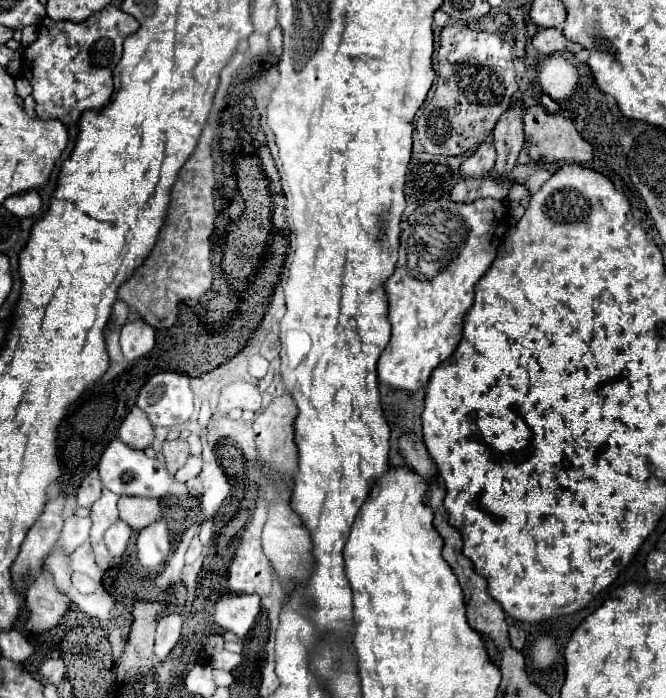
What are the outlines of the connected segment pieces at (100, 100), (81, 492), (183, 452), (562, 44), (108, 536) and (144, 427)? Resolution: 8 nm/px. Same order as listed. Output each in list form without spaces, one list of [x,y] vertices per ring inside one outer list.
[[[114,4],[92,14],[80,24],[44,18],[38,26],[36,42],[22,52],[22,76],[32,84],[38,118],[76,122],[84,110],[106,106],[114,92],[112,70],[122,58],[122,44],[136,30],[136,18]]]
[[[94,468],[80,484],[78,488],[78,494],[76,494],[76,502],[78,506],[84,506],[84,508],[90,508],[102,494],[102,482],[100,482],[100,476],[98,476],[98,470]]]
[[[166,440],[162,444],[162,454],[164,454],[164,462],[170,474],[176,474],[178,468],[182,468],[186,464],[186,460],[190,458],[190,446],[186,440]]]
[[[544,28],[534,36],[534,46],[542,54],[552,54],[552,52],[564,52],[568,48],[568,40],[564,38],[562,30],[558,28]]]
[[[118,520],[118,522],[104,534],[104,542],[106,542],[108,548],[112,548],[110,552],[112,552],[114,556],[120,556],[120,554],[124,554],[130,536],[132,536],[132,528],[130,528],[126,522]]]
[[[132,408],[132,412],[124,418],[124,422],[120,424],[118,430],[118,438],[136,448],[136,450],[144,450],[146,446],[152,446],[154,440],[154,428],[148,422],[148,416],[140,410],[140,408]]]

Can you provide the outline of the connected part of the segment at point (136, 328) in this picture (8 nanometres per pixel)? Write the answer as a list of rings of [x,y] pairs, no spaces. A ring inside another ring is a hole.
[[[144,320],[128,322],[120,332],[120,346],[126,360],[138,360],[140,356],[148,354],[154,348],[156,332]]]

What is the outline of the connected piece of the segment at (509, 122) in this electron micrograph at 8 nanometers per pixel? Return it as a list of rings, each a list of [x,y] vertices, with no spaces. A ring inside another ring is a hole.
[[[510,104],[510,110],[506,110],[498,124],[494,126],[492,134],[494,134],[494,146],[498,152],[498,160],[494,170],[500,174],[500,178],[508,176],[518,160],[518,152],[522,150],[524,144],[524,106],[520,104]]]

